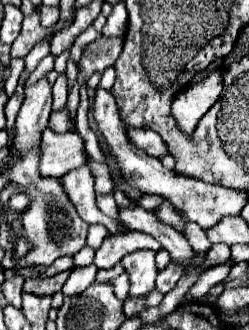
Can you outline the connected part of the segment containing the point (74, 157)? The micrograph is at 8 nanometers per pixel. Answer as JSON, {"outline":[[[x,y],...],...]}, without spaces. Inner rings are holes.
{"outline":[[[45,128],[41,138],[41,176],[61,178],[65,172],[79,168],[87,162],[87,152],[83,148],[83,138],[77,132],[57,134]]]}

